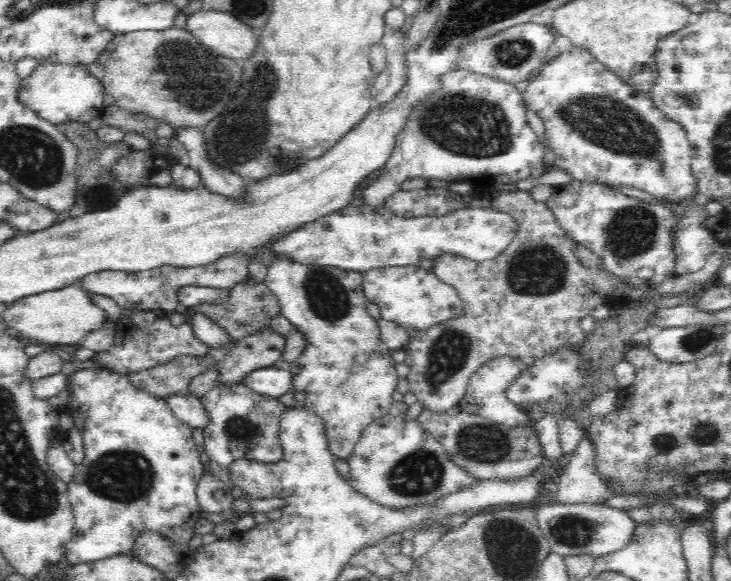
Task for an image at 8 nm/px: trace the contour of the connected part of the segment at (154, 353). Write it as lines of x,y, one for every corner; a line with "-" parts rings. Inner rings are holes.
121,308
117,326
128,330
117,331
107,351
100,352
97,356
102,362
102,368
120,376
150,370
180,356
204,357
208,354
209,348
196,338
191,324
173,325
168,317
160,317
153,310

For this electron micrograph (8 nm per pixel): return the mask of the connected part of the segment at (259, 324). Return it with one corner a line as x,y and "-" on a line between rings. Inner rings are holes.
249,277
246,282
240,282
238,286
230,289
230,300
226,303
204,303
202,306
196,306
196,314
203,314
212,322
215,322
220,328
223,328
234,340
254,334
263,327
270,326
272,317
280,313
280,303
276,295
262,282
256,282

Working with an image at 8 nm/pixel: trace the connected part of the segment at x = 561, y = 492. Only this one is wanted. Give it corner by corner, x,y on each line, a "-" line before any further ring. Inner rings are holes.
584,438
574,452
573,457
560,464
568,466
568,470
560,476
556,492
550,492
551,502
558,506
604,506
615,496
625,494
614,488
608,479
594,473
595,450
591,439

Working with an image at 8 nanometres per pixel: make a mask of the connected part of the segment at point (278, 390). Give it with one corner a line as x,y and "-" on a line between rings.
262,367
244,375
239,384
248,387
255,394
276,397
293,389
291,371
274,367

